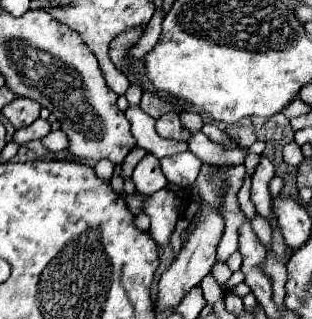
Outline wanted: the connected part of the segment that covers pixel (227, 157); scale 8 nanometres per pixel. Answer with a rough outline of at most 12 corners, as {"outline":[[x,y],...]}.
{"outline":[[199,131],[188,147],[203,163],[243,165],[241,148],[225,149]]}

